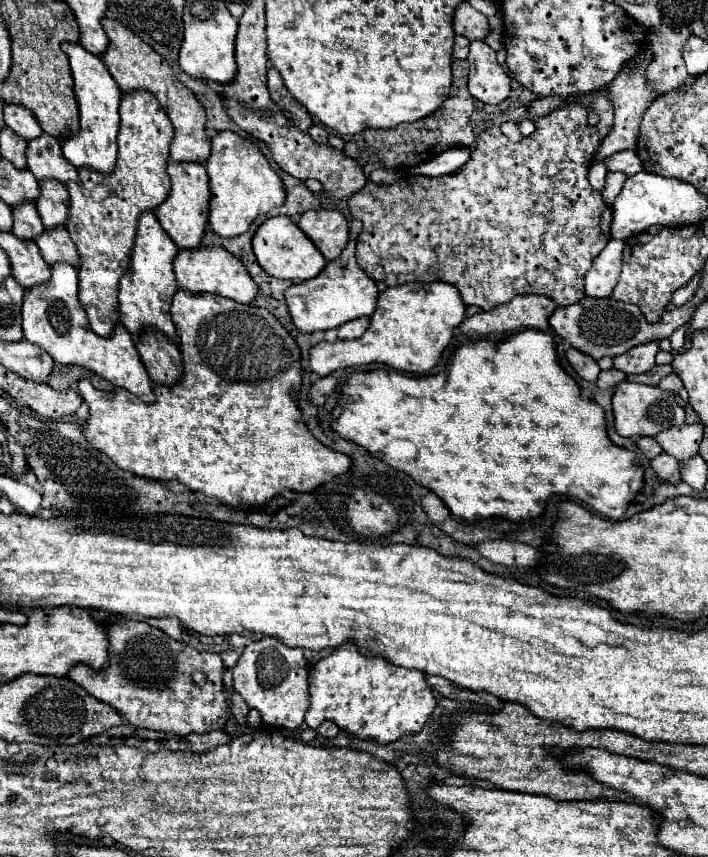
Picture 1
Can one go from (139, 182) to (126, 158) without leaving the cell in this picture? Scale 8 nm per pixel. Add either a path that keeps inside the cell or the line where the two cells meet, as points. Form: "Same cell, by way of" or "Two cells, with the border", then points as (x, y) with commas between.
Same cell, by way of (139, 171)

